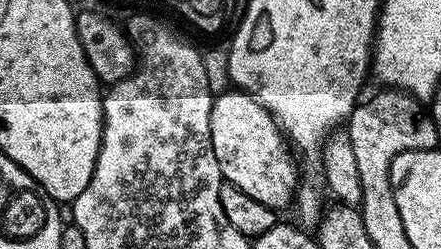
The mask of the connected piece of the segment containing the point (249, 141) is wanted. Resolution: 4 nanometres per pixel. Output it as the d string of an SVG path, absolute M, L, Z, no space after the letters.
M240 90L214 95L209 125L215 162L219 162L224 183L235 185L243 194L251 194L255 202L274 210L294 203L299 187L294 153L275 118L257 99Z

